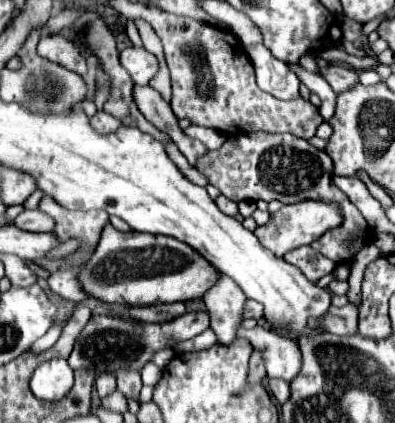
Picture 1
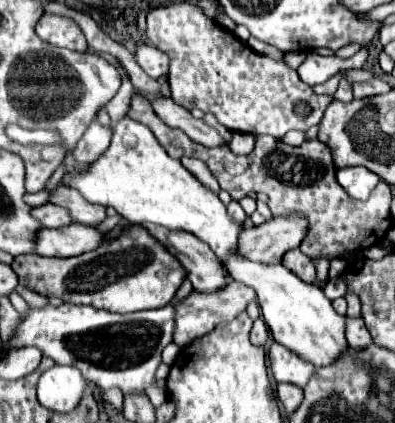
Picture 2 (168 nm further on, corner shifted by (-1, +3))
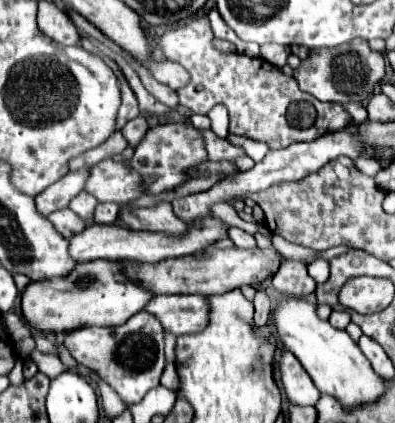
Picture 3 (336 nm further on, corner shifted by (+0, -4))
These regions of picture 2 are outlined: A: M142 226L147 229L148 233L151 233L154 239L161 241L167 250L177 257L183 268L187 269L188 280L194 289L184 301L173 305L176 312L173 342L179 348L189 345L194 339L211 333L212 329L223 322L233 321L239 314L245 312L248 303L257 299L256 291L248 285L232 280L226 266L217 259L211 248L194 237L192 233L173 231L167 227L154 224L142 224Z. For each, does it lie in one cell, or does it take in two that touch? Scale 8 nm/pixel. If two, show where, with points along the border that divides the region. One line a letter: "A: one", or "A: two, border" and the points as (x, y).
A: two, border (231, 279), (223, 288), (214, 292), (196, 292), (194, 289)

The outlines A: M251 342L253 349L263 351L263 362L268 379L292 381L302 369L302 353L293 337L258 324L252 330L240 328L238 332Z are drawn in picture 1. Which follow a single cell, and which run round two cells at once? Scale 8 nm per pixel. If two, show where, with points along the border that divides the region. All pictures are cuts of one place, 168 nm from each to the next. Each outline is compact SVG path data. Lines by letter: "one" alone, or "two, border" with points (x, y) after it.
A: one

